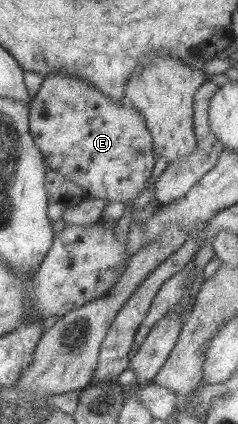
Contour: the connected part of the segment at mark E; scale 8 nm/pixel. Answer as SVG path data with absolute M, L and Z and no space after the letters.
M50 74L43 79L38 92L31 99L29 105L29 130L32 134L36 147L42 152L46 166L54 172L60 173L67 181L78 185L82 190L87 192L91 199L102 199L112 201L120 201L126 203L138 199L146 187L149 176L152 175L154 169L154 146L153 139L148 131L143 115L125 99L116 101L109 98L109 95L103 94L96 86L91 86L84 78L80 79L78 76L71 76L70 74Z

